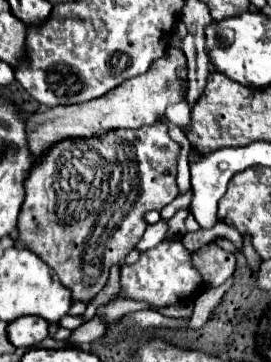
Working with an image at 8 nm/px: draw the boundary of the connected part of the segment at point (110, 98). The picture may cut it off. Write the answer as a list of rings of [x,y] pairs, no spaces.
[[[168,47],[164,57],[154,61],[150,69],[138,77],[132,77],[130,81],[124,81],[118,85],[118,89],[86,101],[78,105],[64,105],[64,107],[52,107],[40,113],[34,113],[26,121],[26,133],[28,133],[28,145],[38,159],[48,147],[62,139],[70,137],[92,137],[92,135],[102,135],[108,129],[140,129],[144,125],[154,125],[160,115],[164,115],[164,109],[168,105],[180,103],[188,91],[188,79],[178,77],[178,69],[186,67],[186,55],[180,47]]]

